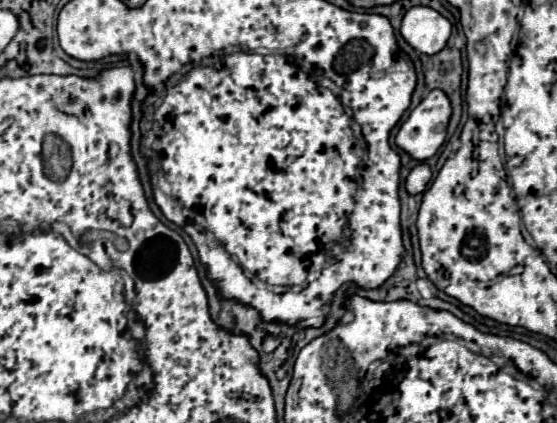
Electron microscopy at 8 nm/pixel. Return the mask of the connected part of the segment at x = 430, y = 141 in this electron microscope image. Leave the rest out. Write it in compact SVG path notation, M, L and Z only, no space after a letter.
M431 90L401 124L395 144L415 160L431 158L445 142L451 102L443 90Z

